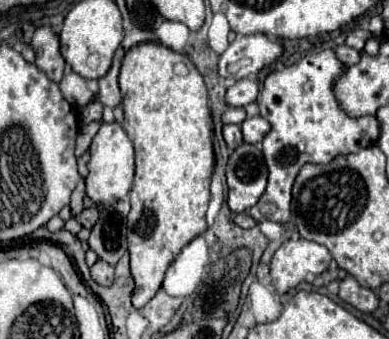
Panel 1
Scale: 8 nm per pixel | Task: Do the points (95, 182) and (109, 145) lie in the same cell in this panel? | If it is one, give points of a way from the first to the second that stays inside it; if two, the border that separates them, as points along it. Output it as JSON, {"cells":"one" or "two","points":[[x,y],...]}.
{"cells":"one","points":[[109,165]]}

